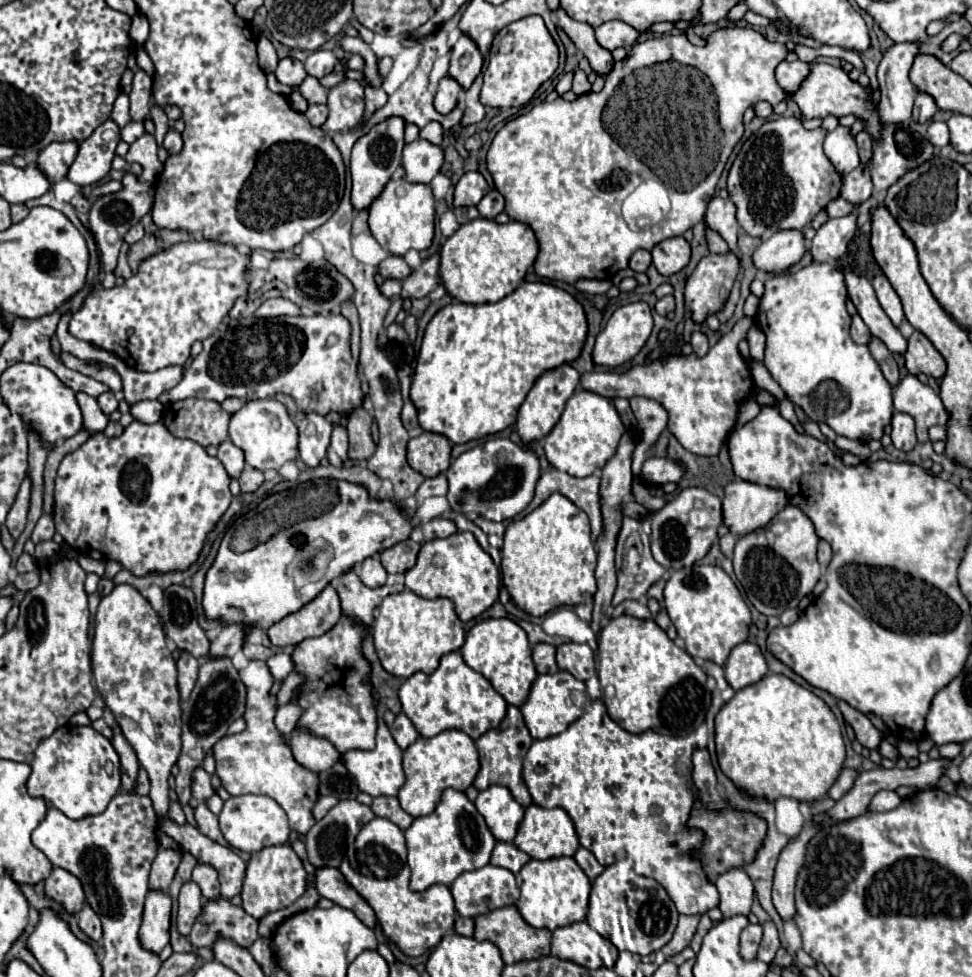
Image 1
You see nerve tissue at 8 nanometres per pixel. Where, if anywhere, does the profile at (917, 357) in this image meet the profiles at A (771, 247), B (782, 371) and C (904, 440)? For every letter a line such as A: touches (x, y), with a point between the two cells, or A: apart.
A: apart
B: apart
C: apart

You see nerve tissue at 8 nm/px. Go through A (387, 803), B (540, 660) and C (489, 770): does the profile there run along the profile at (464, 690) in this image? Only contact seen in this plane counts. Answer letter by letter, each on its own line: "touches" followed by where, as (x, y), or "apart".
A: apart
B: apart
C: touches (496, 726)

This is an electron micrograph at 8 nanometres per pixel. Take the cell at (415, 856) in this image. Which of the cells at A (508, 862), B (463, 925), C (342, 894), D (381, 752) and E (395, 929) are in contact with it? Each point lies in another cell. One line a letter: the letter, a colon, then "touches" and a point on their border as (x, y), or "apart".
A: touches (491, 852)
B: apart
C: apart
D: apart
E: touches (410, 871)

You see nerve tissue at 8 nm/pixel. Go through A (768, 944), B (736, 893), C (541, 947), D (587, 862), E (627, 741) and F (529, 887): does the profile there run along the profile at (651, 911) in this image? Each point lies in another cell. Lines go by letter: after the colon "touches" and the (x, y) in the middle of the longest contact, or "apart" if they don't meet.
A: apart
B: apart
C: apart
D: touches (598, 874)
E: touches (657, 882)
F: touches (588, 900)

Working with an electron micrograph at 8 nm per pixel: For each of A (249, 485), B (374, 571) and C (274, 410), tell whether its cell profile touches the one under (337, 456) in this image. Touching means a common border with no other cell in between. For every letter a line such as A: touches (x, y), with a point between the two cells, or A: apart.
A: apart
B: apart
C: apart

